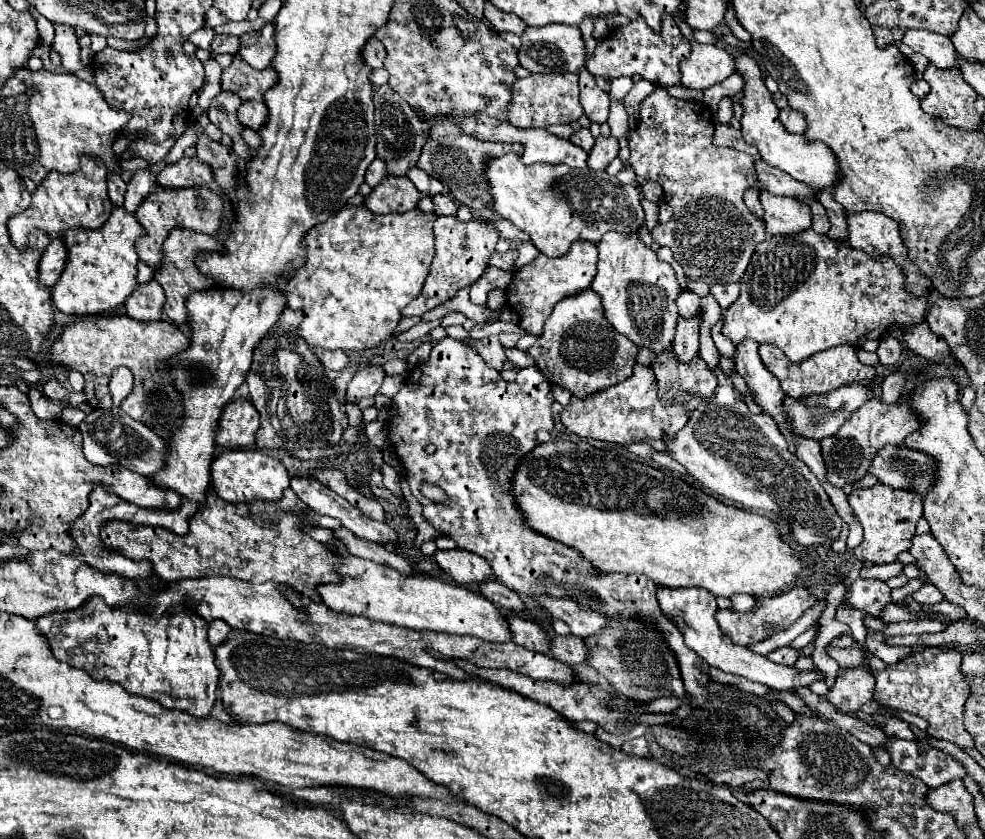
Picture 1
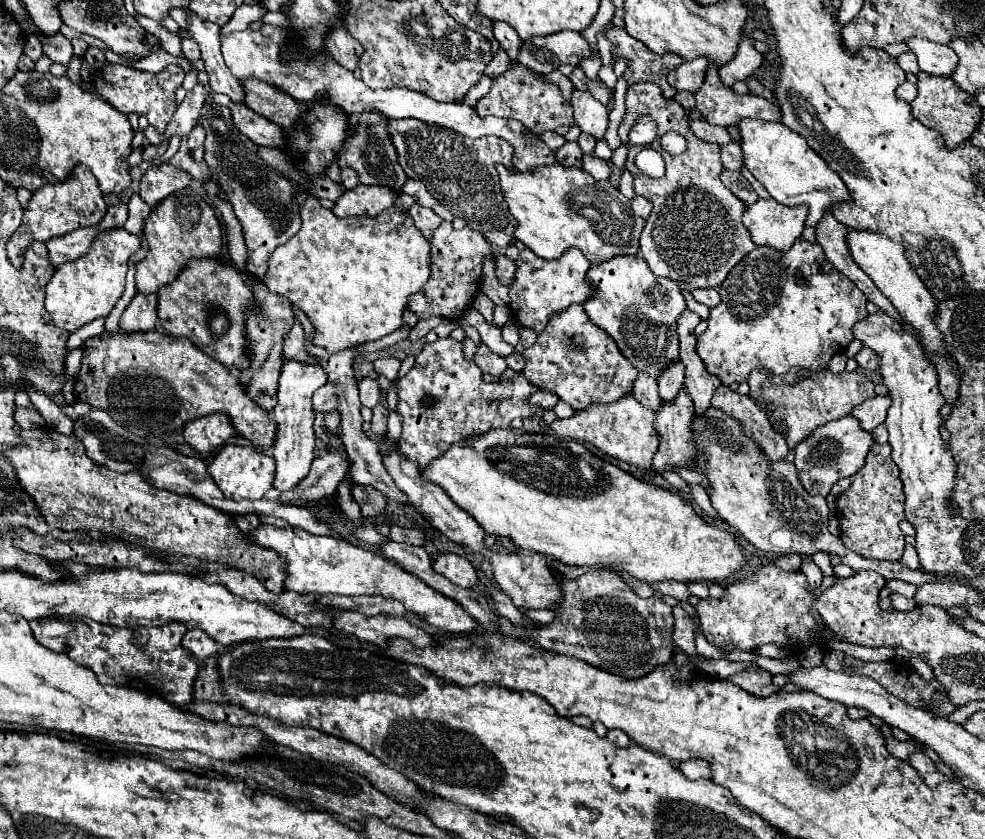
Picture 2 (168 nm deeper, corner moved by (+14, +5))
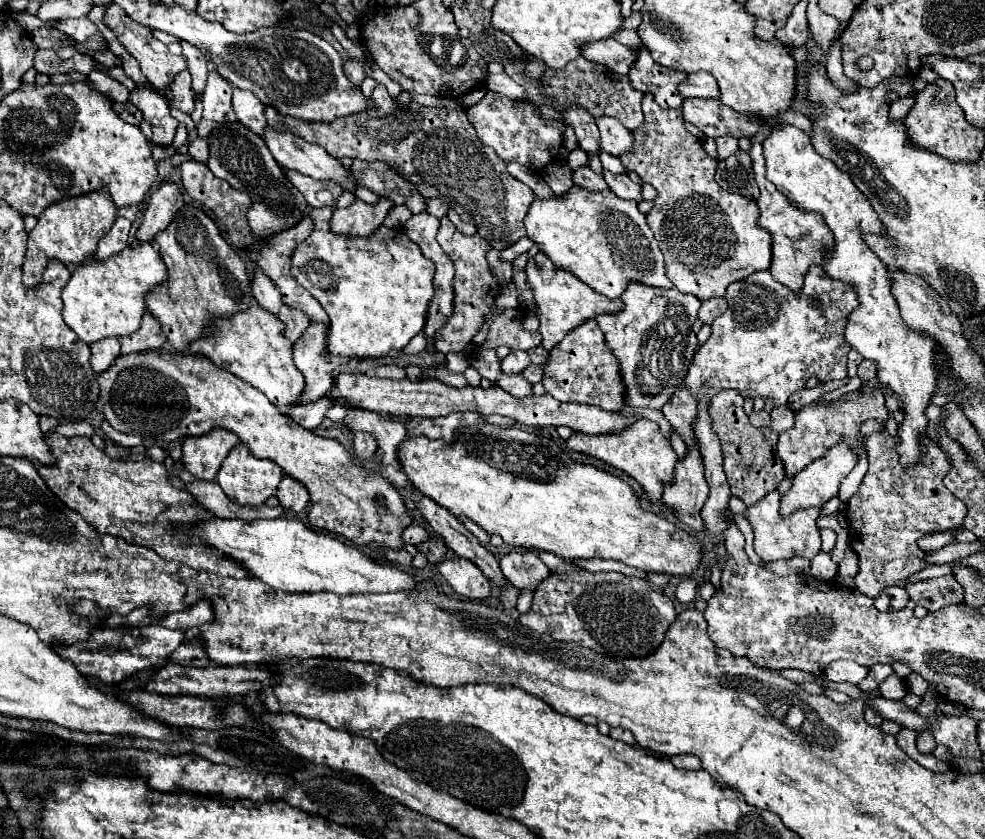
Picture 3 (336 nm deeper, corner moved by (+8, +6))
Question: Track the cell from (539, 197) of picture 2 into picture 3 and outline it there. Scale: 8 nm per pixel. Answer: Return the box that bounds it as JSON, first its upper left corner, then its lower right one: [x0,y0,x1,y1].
[524,186,672,298]

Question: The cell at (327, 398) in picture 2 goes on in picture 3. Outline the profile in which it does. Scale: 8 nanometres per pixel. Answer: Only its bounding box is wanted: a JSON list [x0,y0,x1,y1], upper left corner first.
[284,396,332,430]

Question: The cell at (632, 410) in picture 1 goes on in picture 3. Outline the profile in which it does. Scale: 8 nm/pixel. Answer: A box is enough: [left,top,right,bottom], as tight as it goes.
[568,420,678,504]

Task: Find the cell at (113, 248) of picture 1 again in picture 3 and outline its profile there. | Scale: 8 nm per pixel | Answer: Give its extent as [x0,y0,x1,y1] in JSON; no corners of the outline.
[62,244,168,346]

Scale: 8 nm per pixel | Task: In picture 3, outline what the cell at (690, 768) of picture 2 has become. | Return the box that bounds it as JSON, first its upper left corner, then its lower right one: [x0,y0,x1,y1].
[670,754,702,770]

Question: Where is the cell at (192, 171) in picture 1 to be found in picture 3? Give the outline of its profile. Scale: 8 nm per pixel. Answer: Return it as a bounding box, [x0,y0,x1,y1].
[136,182,184,242]

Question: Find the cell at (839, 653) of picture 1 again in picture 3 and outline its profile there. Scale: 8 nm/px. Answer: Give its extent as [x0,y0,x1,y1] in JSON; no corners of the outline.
[880,674,908,700]

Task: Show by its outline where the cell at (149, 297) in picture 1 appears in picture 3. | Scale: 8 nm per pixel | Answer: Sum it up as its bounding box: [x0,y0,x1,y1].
[120,312,166,354]

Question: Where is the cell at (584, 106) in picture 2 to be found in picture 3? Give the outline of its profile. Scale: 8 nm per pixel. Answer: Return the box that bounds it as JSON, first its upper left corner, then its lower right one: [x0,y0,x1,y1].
[596,118,634,156]

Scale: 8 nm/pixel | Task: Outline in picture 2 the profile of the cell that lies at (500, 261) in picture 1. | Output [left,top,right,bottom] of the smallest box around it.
[496,253,516,287]

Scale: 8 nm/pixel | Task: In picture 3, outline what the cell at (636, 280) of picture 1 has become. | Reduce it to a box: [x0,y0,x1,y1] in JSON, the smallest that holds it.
[598,282,700,408]

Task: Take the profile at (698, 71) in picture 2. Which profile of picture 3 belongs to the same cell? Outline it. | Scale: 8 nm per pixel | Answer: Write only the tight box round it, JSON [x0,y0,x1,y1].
[678,72,720,98]

